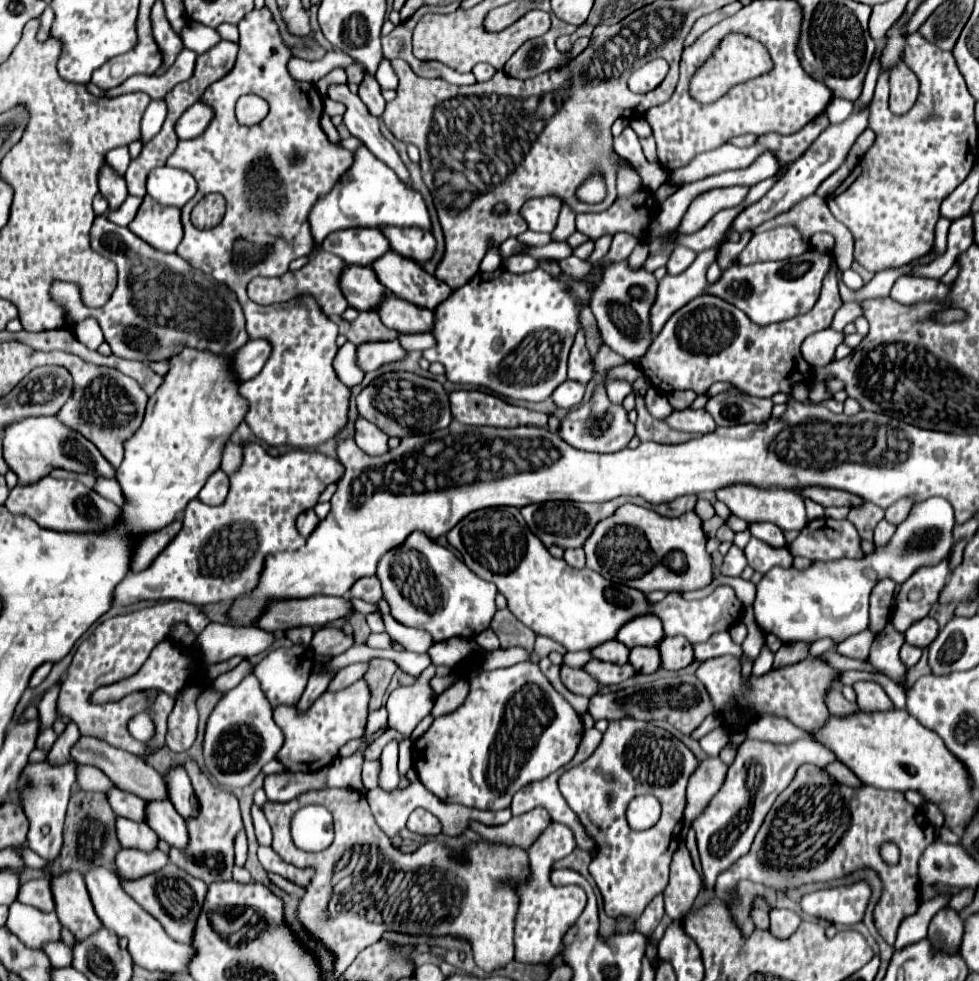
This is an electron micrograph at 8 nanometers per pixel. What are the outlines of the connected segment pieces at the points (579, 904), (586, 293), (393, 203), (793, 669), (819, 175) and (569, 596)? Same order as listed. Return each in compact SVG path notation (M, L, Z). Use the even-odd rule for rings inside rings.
M552 823L538 841L528 849L530 855L530 881L522 883L520 907L516 915L516 961L520 963L548 963L554 955L560 953L562 935L570 929L574 919L586 907L586 893L580 887L556 887L550 881L550 867L554 861L570 855L576 849L576 839L570 827L562 823Z
M618 233L612 237L610 251L594 263L592 271L582 279L572 279L570 275L562 273L560 277L552 277L544 269L534 269L530 273L514 275L506 269L496 269L492 273L478 273L474 275L466 285L452 291L446 301L442 301L434 309L434 325L432 335L436 339L436 345L432 349L426 349L422 353L428 361L438 361L446 369L446 379L458 385L474 385L488 389L490 393L514 399L514 401L530 401L540 403L546 397L552 395L552 391L566 381L566 361L570 347L574 343L576 331L580 325L580 309L584 305L590 305L592 291L596 283L602 277L602 271L610 263L620 263L622 259L628 259L632 249L638 245L638 241L632 235Z
M360 145L354 151L354 161L350 165L350 169L340 177L340 181L324 195L320 197L314 207L308 213L308 223L310 223L310 231L312 231L312 239L314 239L314 251L308 257L314 257L324 241L324 237L332 231L340 231L346 227L378 227L378 225L398 225L398 227L422 227L422 229L430 229L430 217L424 205L424 199L418 191L414 191L412 187L404 185L398 175L394 175L394 171L390 171L390 167L386 167L386 163L382 163L380 159L376 159L366 145Z
M722 655L722 657L714 657L714 659L704 661L698 667L696 677L706 685L716 707L720 707L718 715L722 717L724 725L730 731L744 729L748 719L754 719L762 713L786 717L794 725L798 725L800 729L812 731L812 729L820 729L828 719L824 695L826 695L828 687L832 685L836 671L832 667L828 667L826 663L822 663L818 657L808 657L808 659L804 659L796 665L774 669L774 671L762 675L762 677L752 675L750 687L744 689L744 683L742 683L742 677L740 677L740 661L732 655ZM748 707L752 709L752 717L746 715Z
M860 109L860 111L854 111L846 121L836 123L836 125L828 125L826 131L822 131L822 135L810 145L810 151L806 151L806 155L802 155L802 159L798 159L798 163L792 163L788 167L788 171L784 173L784 177L758 203L754 203L746 211L742 211L732 221L732 227L740 233L746 229L754 229L762 221L794 207L798 201L810 197L818 189L818 183L822 183L822 179L826 179L826 175L832 175L844 163L850 147L854 145L858 135L868 127L868 115L870 115L868 109Z
M494 507L466 515L448 533L448 543L462 553L462 561L478 577L498 587L508 601L508 609L526 627L562 643L568 651L590 651L590 647L614 639L626 619L648 613L650 603L642 591L614 585L588 567L574 569L564 559L552 557L514 507Z

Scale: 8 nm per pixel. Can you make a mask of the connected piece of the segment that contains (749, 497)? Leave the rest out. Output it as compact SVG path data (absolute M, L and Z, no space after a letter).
M736 483L736 485L728 485L728 487L722 487L716 491L716 499L726 503L728 509L744 519L746 523L756 523L756 521L770 521L774 525L778 525L780 529L784 531L790 531L790 529L802 529L806 527L808 519L806 519L806 511L804 511L804 499L798 497L798 493L794 491L782 491L778 487L768 487L768 489L762 489L762 487L752 487L752 485L746 485L746 483Z

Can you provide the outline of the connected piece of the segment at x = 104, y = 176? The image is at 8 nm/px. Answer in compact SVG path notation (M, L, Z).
M104 163L98 173L98 187L100 187L100 193L108 199L110 209L118 209L128 197L124 177L118 171L114 171L108 163Z

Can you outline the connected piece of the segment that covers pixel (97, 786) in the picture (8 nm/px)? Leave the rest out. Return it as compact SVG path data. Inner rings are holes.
M78 765L76 783L82 790L107 792L114 784L102 771L90 765Z

